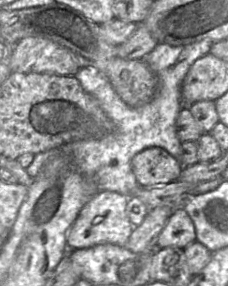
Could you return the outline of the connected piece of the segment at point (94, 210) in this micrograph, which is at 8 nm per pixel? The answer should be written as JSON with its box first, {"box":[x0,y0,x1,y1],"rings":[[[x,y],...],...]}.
{"box":[66,191,134,250],"rings":[[[98,191],[81,209],[67,232],[66,242],[69,250],[89,248],[99,244],[125,246],[134,226],[130,222],[126,206],[128,196],[112,191]]]}

